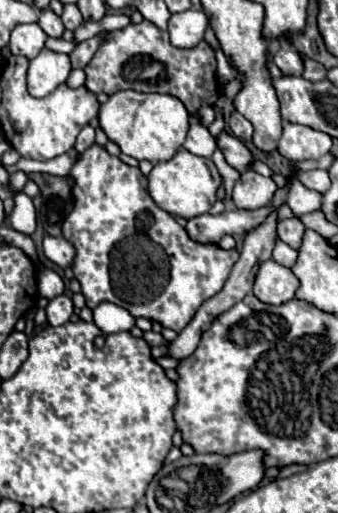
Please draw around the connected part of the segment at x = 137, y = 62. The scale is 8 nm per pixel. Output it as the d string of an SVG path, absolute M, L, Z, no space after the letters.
M143 20L141 24L129 24L121 30L107 32L93 60L85 66L85 86L99 94L115 94L131 88L137 92L161 92L177 96L189 114L193 116L203 104L215 104L219 100L217 90L217 62L215 52L207 42L199 42L195 48L181 50L171 46L169 34L157 28L153 22Z

